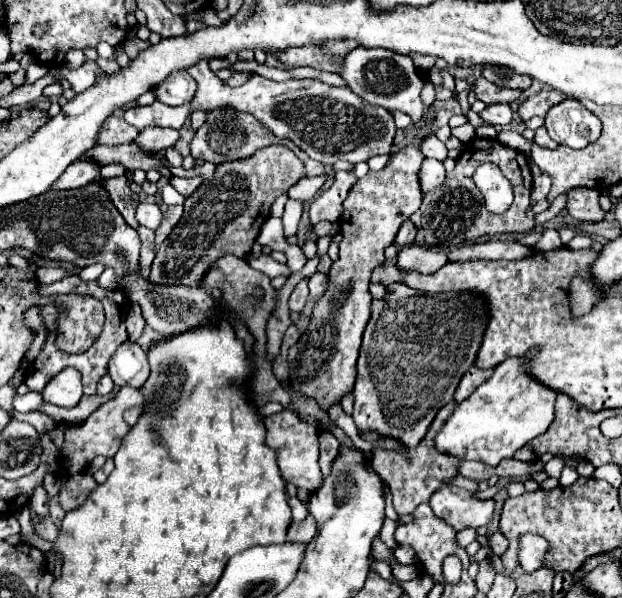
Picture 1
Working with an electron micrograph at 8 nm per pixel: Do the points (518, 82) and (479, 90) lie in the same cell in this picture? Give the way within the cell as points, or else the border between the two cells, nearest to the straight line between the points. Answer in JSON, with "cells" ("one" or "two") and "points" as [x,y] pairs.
{"cells":"two","points":[[482,75],[496,86],[519,90],[521,93]]}

